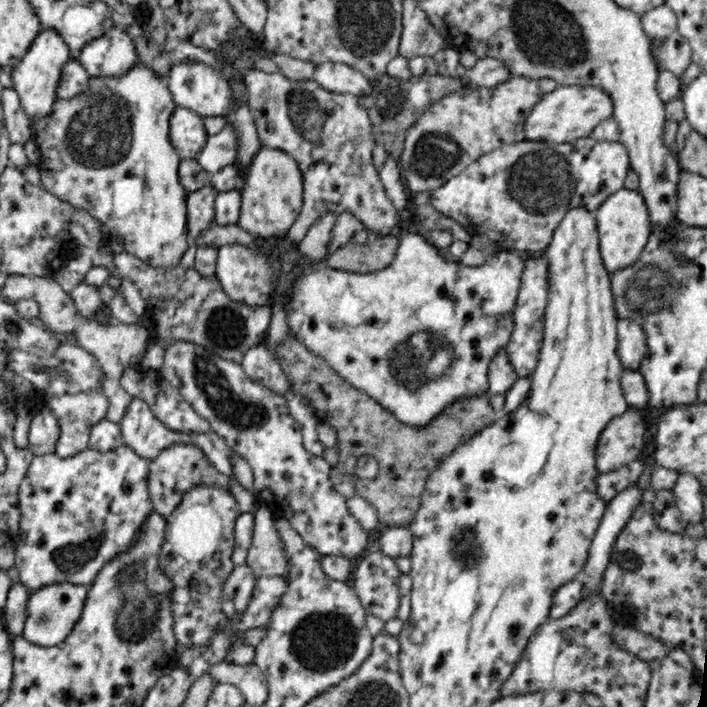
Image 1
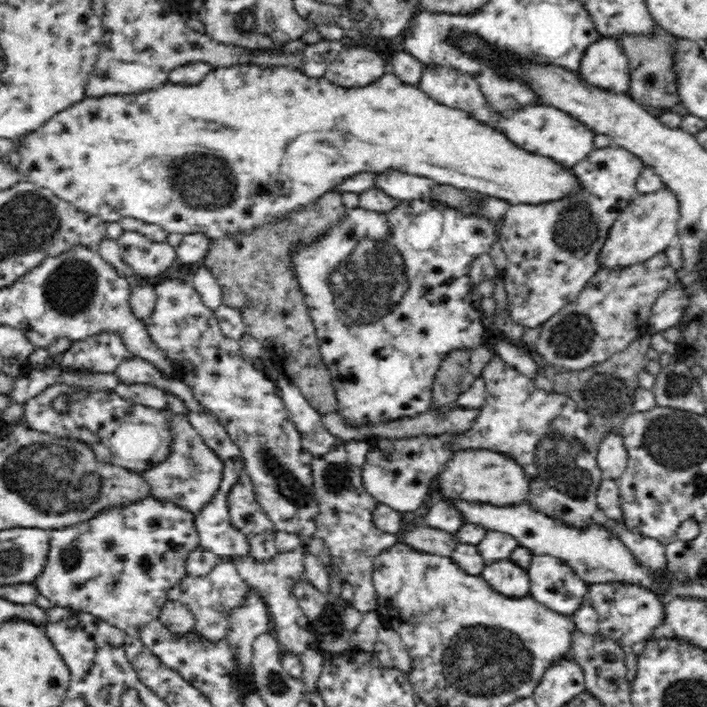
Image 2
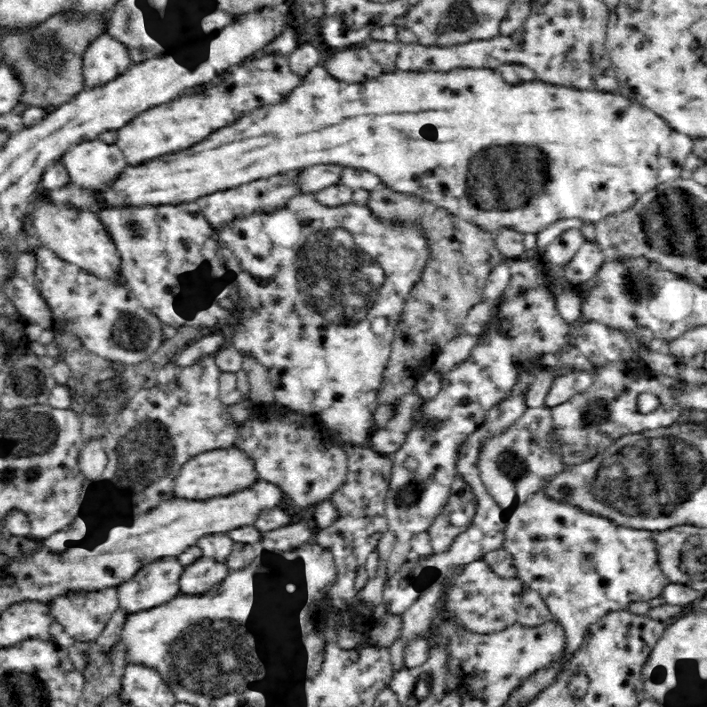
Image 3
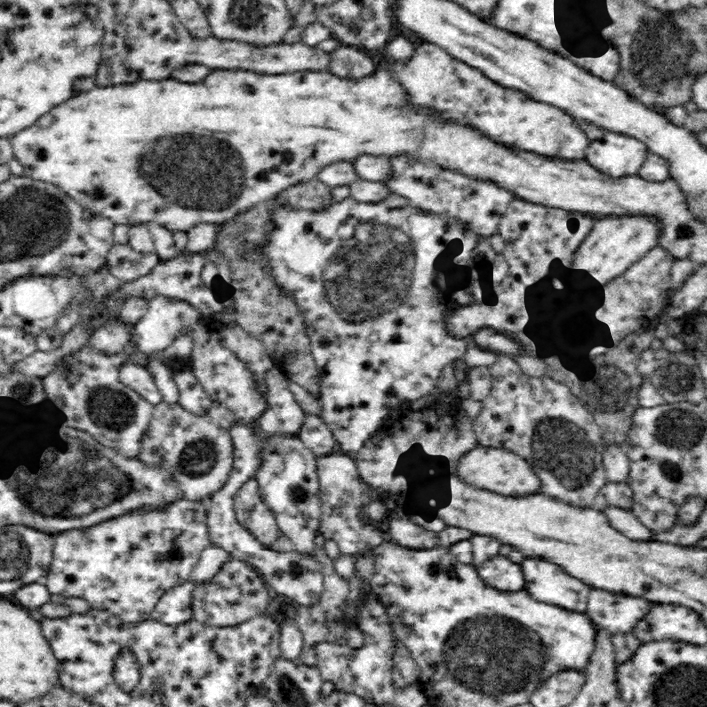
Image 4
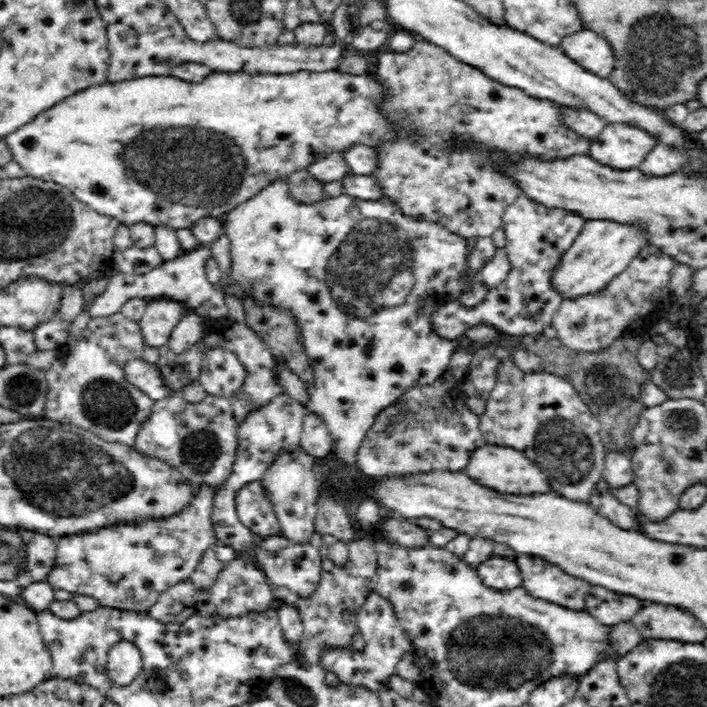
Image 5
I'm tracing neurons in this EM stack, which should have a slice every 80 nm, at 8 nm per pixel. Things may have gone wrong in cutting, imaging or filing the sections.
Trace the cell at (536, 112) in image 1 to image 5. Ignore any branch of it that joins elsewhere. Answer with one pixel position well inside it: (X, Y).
(602, 249)

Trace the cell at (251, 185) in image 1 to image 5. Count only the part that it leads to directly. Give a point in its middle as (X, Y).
(506, 469)

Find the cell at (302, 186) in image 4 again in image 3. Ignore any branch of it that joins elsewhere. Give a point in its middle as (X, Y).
(461, 254)

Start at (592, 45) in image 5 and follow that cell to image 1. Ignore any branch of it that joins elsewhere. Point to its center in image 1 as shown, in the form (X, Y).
(702, 204)

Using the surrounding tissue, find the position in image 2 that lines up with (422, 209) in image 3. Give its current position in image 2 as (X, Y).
(284, 209)

